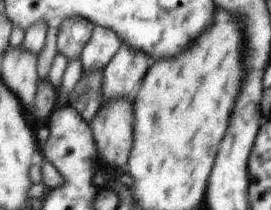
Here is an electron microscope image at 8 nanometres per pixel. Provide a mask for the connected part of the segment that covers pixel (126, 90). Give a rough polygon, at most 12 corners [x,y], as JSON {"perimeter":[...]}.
{"perimeter":[[120,42],[102,69],[100,105],[133,99],[149,57]]}

